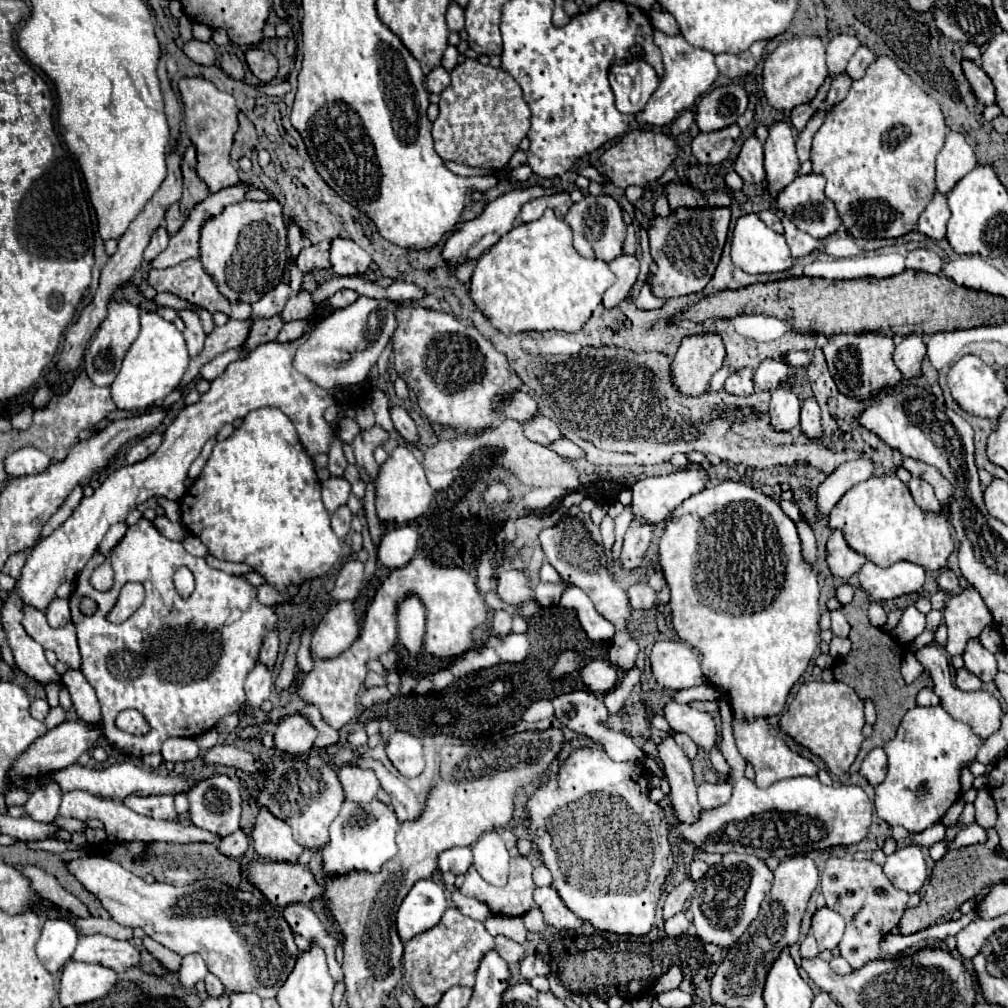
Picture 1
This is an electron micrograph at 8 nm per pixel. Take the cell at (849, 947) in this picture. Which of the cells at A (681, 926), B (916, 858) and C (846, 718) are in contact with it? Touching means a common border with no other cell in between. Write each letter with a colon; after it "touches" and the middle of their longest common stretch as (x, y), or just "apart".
A: apart
B: touches (892, 882)
C: apart

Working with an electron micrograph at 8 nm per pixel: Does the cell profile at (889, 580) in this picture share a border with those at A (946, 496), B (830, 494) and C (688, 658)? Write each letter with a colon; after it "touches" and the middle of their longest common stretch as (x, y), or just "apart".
A: apart
B: apart
C: apart

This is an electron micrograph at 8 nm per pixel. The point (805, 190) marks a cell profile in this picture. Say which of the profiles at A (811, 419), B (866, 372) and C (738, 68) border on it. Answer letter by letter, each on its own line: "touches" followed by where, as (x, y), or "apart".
A: apart
B: apart
C: apart

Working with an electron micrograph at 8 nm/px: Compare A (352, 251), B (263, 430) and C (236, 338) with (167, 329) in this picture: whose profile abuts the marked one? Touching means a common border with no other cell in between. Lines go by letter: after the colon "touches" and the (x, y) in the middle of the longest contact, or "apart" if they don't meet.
A: apart
B: apart
C: touches (184, 372)

